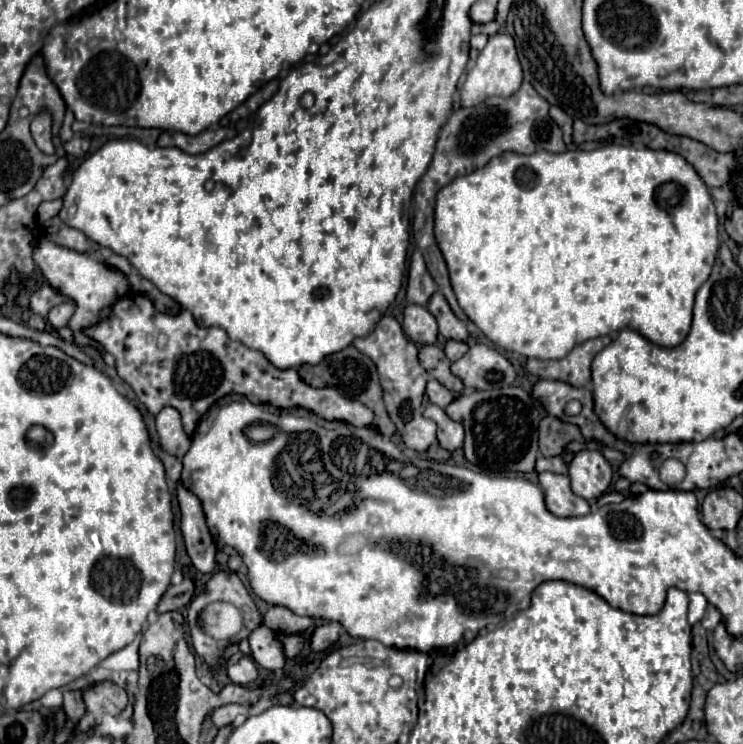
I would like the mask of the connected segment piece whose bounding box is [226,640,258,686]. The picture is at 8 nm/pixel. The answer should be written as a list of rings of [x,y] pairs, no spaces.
[[[242,640],[242,642],[238,644],[238,648],[240,648],[240,652],[242,652],[242,658],[240,658],[236,664],[228,666],[226,672],[228,672],[228,678],[230,678],[234,684],[246,686],[246,684],[250,684],[250,682],[254,682],[254,680],[258,678],[258,666],[256,666],[256,662],[250,658],[252,650],[250,650],[248,640]]]

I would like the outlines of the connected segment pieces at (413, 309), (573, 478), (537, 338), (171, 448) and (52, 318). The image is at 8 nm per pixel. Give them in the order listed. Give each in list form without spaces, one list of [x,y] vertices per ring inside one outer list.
[[[418,304],[406,306],[402,328],[406,336],[416,344],[434,344],[438,338],[436,318],[430,314],[428,308],[418,306]]]
[[[584,448],[570,462],[570,484],[572,492],[592,500],[604,494],[610,486],[612,468],[600,450]]]
[[[610,143],[590,152],[576,150],[552,154],[548,150],[538,150],[530,156],[502,154],[500,158],[492,158],[492,162],[484,166],[484,170],[476,170],[468,176],[454,178],[448,186],[444,186],[436,196],[434,216],[436,242],[448,264],[452,288],[460,308],[484,332],[484,336],[498,344],[500,348],[542,360],[560,360],[576,344],[612,332],[620,332],[624,328],[642,334],[652,344],[658,344],[662,348],[678,346],[688,336],[690,330],[694,294],[708,280],[718,252],[716,210],[710,192],[702,178],[696,174],[696,170],[676,152],[638,148],[627,144]]]
[[[166,406],[160,410],[160,414],[156,416],[156,430],[158,430],[160,446],[164,452],[168,452],[176,458],[182,458],[188,452],[190,436],[184,432],[180,414],[176,408]]]
[[[64,302],[64,304],[58,304],[54,306],[50,312],[48,312],[48,322],[52,328],[60,330],[64,326],[68,326],[68,320],[72,318],[74,314],[74,304],[72,302]]]

